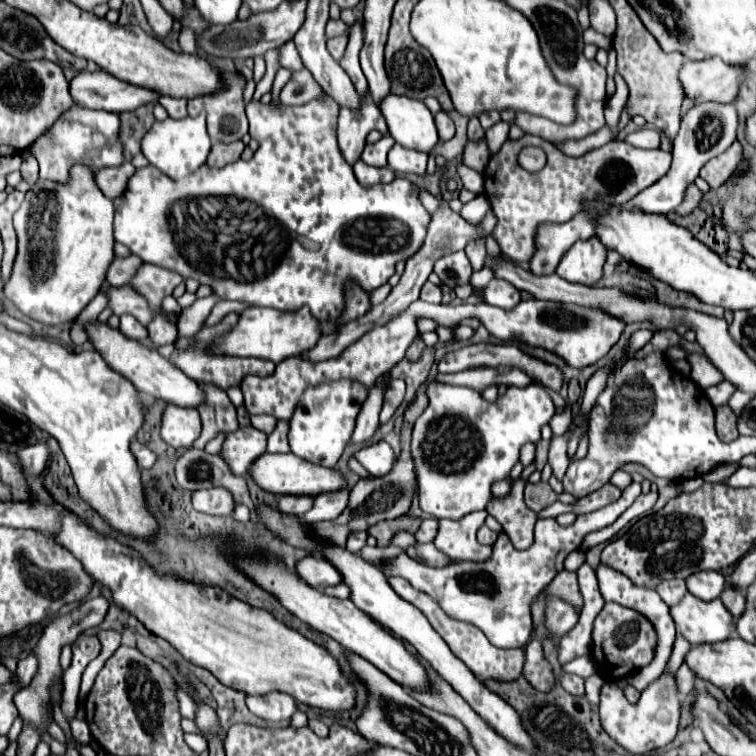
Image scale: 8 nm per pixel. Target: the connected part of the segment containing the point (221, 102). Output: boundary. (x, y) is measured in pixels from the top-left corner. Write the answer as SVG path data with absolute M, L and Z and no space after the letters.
M239 74L229 78L235 78L229 90L191 98L187 104L187 114L191 118L199 116L201 112L207 114L207 132L213 142L235 142L247 134L247 116L243 104L245 78Z

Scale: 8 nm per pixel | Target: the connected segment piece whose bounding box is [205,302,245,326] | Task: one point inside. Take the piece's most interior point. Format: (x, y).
(220, 310)

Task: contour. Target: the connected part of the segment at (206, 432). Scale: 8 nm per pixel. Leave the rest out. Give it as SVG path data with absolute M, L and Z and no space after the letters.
M199 384L207 396L207 404L203 408L199 408L201 414L201 422L203 422L203 430L201 436L193 442L191 448L205 448L205 444L209 440L213 440L217 434L229 434L233 430L237 430L237 414L235 414L235 406L231 404L229 396L215 386L209 384Z

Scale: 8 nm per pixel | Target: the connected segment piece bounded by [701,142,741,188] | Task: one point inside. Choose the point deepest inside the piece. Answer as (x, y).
(715, 172)

